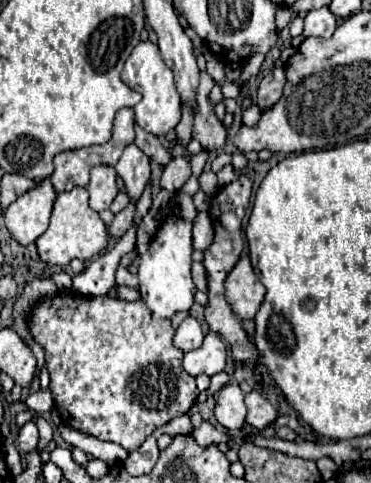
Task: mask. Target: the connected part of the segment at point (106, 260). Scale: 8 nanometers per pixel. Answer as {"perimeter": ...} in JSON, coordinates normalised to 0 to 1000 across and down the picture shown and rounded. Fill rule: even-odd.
{"perimeter":[[[353,464],[353,472],[299,518],[251,538],[218,567],[197,571],[197,596],[224,613],[283,613],[310,592],[310,559],[321,551],[321,538],[337,526],[358,522],[364,489],[369,464]]]}

